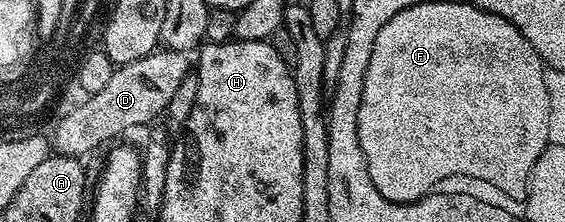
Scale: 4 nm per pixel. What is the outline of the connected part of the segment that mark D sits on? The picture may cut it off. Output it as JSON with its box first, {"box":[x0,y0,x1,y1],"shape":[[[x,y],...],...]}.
{"box":[52,47,192,159],"shape":[[[165,47],[136,59],[136,63],[119,65],[112,79],[101,91],[89,94],[71,113],[62,117],[54,129],[52,145],[63,157],[86,159],[93,149],[109,146],[121,133],[146,125],[165,114],[172,95],[179,90],[180,83],[192,73],[192,61],[187,54],[177,53]]]}

